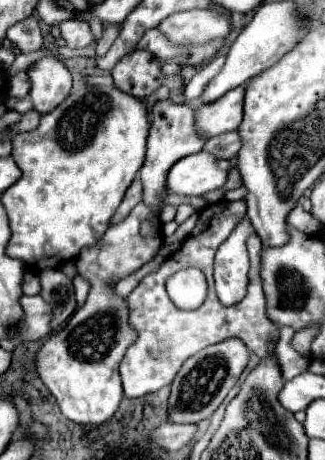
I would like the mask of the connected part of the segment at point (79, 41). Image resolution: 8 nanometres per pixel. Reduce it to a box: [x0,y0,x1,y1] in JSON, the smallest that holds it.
[59,20,95,48]

